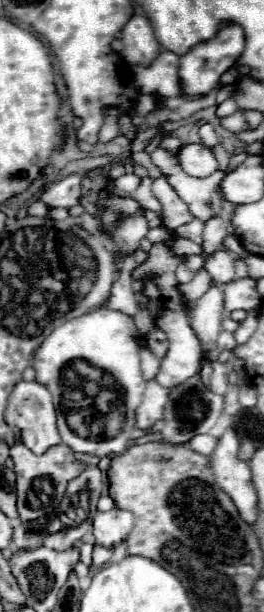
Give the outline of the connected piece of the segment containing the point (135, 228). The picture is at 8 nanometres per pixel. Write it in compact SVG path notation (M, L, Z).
M133 217L121 221L119 229L113 235L113 243L123 251L123 253L133 253L139 245L141 239L147 235L147 219L145 217Z

